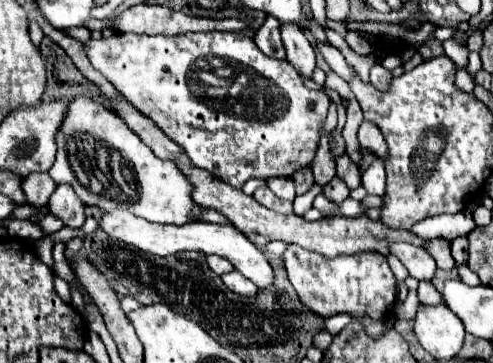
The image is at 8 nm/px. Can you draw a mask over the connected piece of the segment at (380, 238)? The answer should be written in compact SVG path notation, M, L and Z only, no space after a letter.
M38 18L38 24L42 26L42 30L44 30L44 34L46 34L48 38L52 38L60 48L64 48L64 52L72 58L72 62L78 66L78 70L80 70L88 80L92 80L92 82L100 88L102 94L114 98L116 108L118 108L118 110L116 110L118 116L120 116L120 118L144 140L144 144L150 146L152 152L156 152L162 160L170 160L170 162L174 162L174 164L178 166L178 170L180 170L180 172L186 176L186 180L194 186L194 202L200 204L200 206L204 206L204 208L214 208L214 210L218 210L220 214L224 214L224 216L232 222L232 226L236 226L256 248L264 248L264 246L266 246L268 242L272 242L272 240L284 240L284 242L290 242L290 244L298 244L298 246L302 246L302 248L306 248L306 250L324 254L326 258L334 258L334 256L338 256L338 254L362 254L362 252L378 252L378 254L382 254L382 256L390 256L390 254L392 254L392 252L390 252L390 240L402 240L402 242L410 242L410 244L414 244L414 246L426 246L426 240L420 238L420 236L416 236L414 232L410 232L410 230L386 228L384 224L374 222L374 220L370 220L370 218L366 218L366 216L356 216L356 218L338 218L338 216L336 216L336 218L322 218L322 220L318 220L318 222L308 222L308 220L304 220L304 218L300 218L300 216L296 216L296 214L284 216L284 214L278 214L278 212L274 212L274 210L264 208L264 206L258 204L252 196L246 196L246 194L244 194L242 190L238 190L238 188L230 188L230 184L218 180L218 176L214 176L214 174L210 174L210 172L206 172L206 170L194 166L194 164L190 162L190 158L186 156L186 152L184 152L182 146L174 144L174 142L172 142L150 118L146 118L144 114L140 114L138 110L134 110L126 100L120 100L118 94L116 94L116 90L112 88L112 84L110 84L108 80L104 80L104 78L96 72L96 68L90 64L90 60L88 60L88 56L86 56L86 50L84 50L84 44L82 44L82 42L78 42L78 40L66 36L64 32L52 28L44 18Z

